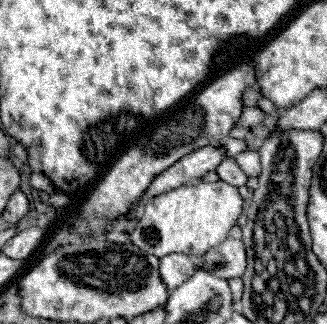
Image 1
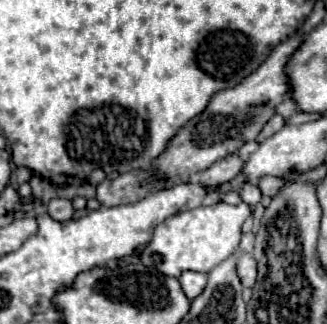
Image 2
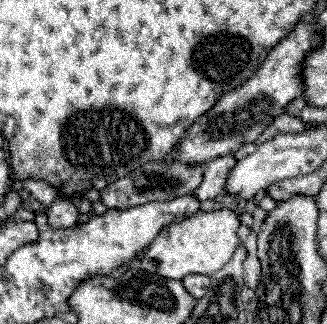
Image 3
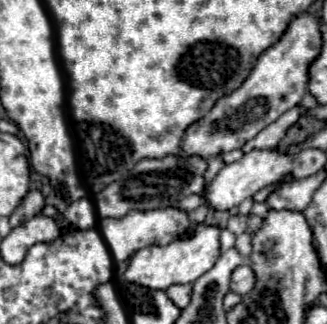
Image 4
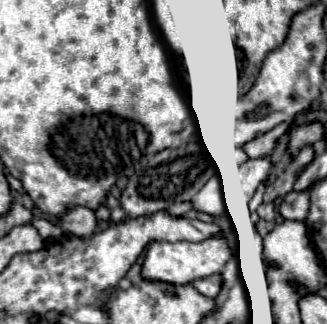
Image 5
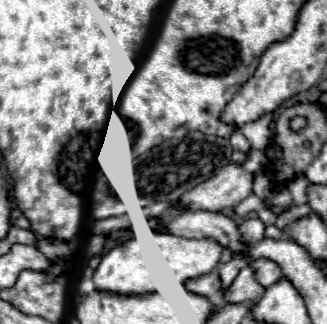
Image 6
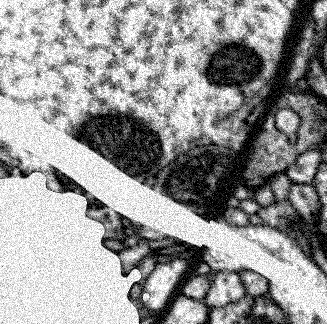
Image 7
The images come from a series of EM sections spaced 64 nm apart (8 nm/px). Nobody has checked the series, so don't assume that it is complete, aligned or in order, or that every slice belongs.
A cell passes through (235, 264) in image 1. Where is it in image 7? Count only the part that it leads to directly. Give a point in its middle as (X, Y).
(255, 284)

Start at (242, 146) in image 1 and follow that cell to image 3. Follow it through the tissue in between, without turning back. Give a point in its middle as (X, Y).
(214, 175)

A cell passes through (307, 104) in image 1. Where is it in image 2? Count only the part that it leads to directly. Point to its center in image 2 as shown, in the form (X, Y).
(296, 148)

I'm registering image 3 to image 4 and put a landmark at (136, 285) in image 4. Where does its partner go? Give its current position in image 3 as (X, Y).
(152, 279)

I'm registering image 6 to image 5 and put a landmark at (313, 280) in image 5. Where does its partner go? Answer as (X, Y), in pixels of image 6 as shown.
(323, 268)

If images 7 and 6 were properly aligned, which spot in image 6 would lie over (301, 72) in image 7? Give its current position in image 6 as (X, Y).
(317, 78)

